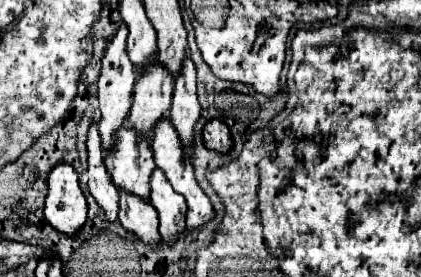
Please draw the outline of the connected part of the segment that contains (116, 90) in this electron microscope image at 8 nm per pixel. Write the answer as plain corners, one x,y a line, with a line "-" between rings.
122,22
116,30
116,34
108,40
104,56
102,56
102,70
100,70
100,80
98,80
98,100
100,100
100,112
102,118
98,122
98,132
102,136
102,148
110,150
114,146
114,132
122,126
122,120
130,112
130,100
132,100
132,88
136,82
136,68
130,64
128,52
126,52
126,38
128,38
128,28

